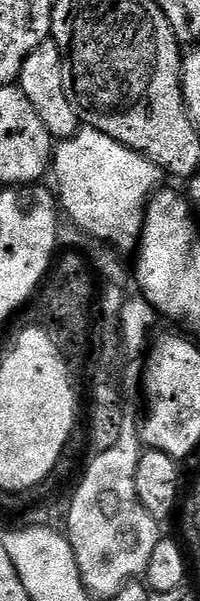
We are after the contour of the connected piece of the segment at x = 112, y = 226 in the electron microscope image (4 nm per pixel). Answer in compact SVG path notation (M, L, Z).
M81 126L74 137L55 144L51 170L54 175L56 171L54 191L59 206L78 230L117 247L112 248L117 252L137 250L148 201L161 186L162 172L158 165L114 141L114 137L106 137L106 133L93 127Z

